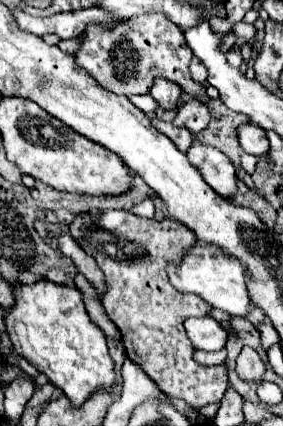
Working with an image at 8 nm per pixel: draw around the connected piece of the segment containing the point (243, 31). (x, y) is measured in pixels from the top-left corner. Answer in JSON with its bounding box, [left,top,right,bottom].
[231,21,256,40]

